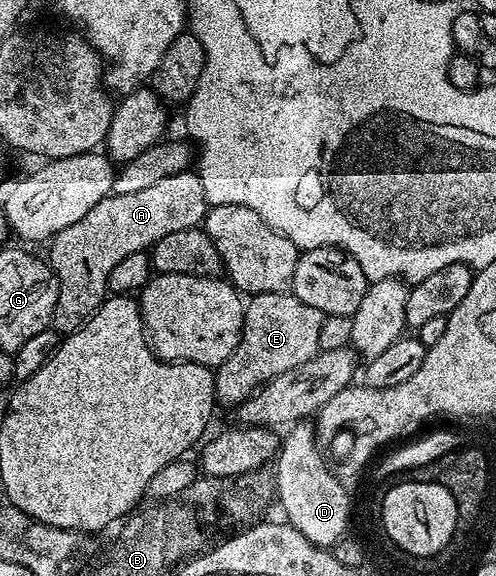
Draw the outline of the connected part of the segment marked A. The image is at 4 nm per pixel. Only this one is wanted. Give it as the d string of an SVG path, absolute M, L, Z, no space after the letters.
M196 170L180 171L171 177L163 177L151 189L143 189L139 193L109 194L95 209L89 210L84 217L79 217L75 225L67 225L48 244L47 262L57 276L57 300L51 320L52 330L64 337L75 333L91 318L107 298L109 291L109 274L123 257L131 257L131 253L148 252L170 233L179 233L179 229L200 228L205 218L207 204L203 193L203 181L199 181Z

